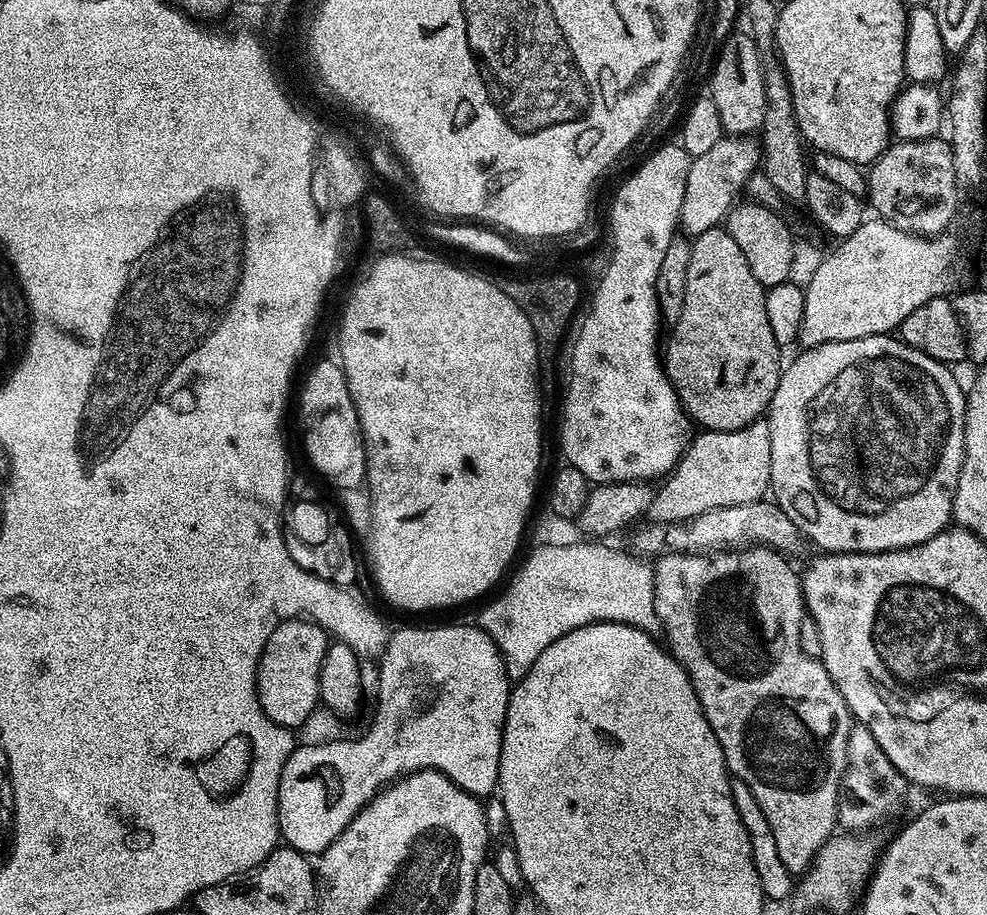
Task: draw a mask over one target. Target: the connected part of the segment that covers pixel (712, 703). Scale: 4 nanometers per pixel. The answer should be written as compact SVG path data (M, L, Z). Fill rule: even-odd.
M763 546L720 550L715 554L664 554L657 559L660 561L655 561L654 575L656 613L660 619L663 639L676 661L688 671L700 707L704 709L704 717L710 722L710 730L714 730L722 746L724 763L727 764L729 773L735 779L746 782L754 798L758 798L758 806L762 806L762 814L766 814L766 822L770 822L770 830L774 830L774 843L778 845L778 854L786 865L786 870L793 874L803 874L838 828L837 816L842 799L844 772L847 770L847 740L850 738L854 717L846 706L838 686L834 686L830 674L824 668L824 663L804 653L799 644L799 630L806 617L804 586L801 573L795 572L788 565L788 559L787 555Z

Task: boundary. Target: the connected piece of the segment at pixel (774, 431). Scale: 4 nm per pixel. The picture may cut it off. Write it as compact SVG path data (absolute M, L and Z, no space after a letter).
M867 336L857 340L832 340L816 348L805 348L792 365L780 374L778 390L768 403L766 419L770 430L770 492L774 503L784 511L786 518L805 537L817 544L825 553L834 552L893 552L899 548L912 548L915 544L934 538L952 520L952 503L964 465L964 423L966 422L966 392L956 381L949 365L943 360L927 356L921 349L912 348L899 338Z

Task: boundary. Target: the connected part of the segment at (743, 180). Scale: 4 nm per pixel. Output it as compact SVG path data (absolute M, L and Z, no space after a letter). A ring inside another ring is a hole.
M722 138L714 142L711 150L706 150L706 154L695 157L690 166L690 174L686 178L686 198L682 198L682 210L680 211L679 227L683 229L689 237L695 238L700 233L717 227L727 217L734 207L735 198L739 192L745 191L748 179L757 175L762 164L762 148L756 144L752 138Z

